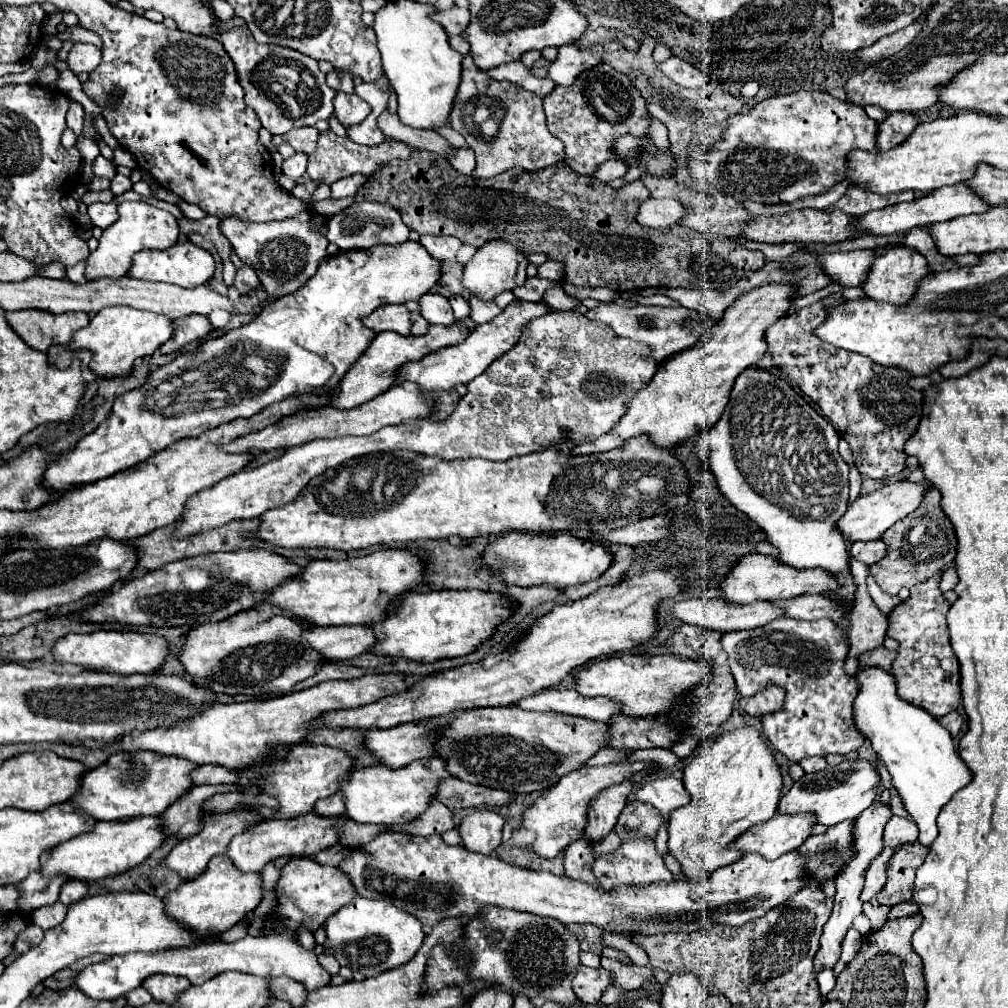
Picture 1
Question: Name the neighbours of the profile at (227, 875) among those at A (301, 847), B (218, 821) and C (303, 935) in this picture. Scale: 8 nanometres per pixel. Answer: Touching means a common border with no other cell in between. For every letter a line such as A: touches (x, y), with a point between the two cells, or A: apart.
A: touches (238, 868)
B: touches (205, 867)
C: apart

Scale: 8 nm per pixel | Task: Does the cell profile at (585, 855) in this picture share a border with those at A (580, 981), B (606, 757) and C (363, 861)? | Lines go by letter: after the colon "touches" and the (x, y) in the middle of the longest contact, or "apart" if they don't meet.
A: apart
B: apart
C: touches (581, 880)

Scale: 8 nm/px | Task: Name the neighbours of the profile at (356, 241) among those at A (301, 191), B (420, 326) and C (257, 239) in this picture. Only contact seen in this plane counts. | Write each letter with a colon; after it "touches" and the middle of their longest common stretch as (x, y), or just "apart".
A: apart
B: apart
C: touches (326, 230)

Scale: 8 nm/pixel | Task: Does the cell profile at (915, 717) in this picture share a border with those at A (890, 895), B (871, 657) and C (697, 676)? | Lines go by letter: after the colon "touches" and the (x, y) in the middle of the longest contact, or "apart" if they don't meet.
A: touches (922, 844)
B: touches (877, 666)
C: apart

